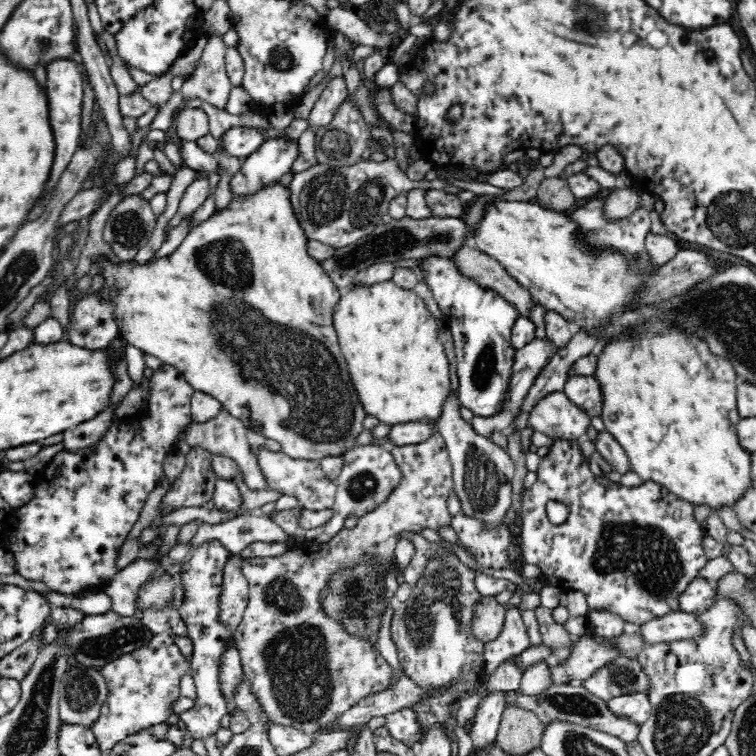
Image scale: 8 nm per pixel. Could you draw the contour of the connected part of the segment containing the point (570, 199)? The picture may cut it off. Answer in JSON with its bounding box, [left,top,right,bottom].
[534,176,576,213]

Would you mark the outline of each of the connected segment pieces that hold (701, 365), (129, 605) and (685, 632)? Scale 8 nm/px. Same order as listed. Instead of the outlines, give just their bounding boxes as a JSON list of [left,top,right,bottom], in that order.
[[593,320,751,512],[104,559,160,617],[639,611,705,645]]

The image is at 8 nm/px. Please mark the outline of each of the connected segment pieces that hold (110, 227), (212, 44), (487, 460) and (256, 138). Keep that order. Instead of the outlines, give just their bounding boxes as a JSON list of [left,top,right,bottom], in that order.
[[104,195,157,261],[181,27,231,109],[437,390,515,529],[218,127,264,160]]

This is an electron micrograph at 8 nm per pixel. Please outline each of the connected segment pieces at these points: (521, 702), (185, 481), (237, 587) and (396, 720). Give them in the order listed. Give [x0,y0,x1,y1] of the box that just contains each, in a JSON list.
[[505,685,639,744],[158,447,217,512],[220,554,249,631],[385,708,422,749]]

